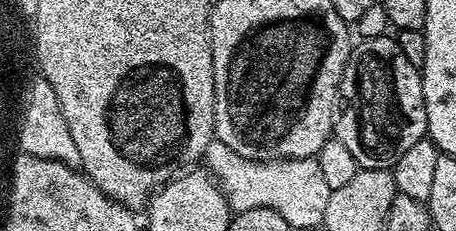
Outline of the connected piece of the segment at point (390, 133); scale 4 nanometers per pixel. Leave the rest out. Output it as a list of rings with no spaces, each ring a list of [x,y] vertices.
[[[393,37],[363,38],[351,49],[350,59],[342,73],[340,105],[336,110],[333,137],[338,138],[352,156],[356,156],[363,170],[390,170],[396,160],[400,160],[400,156],[416,144],[416,140],[427,137],[421,69],[404,57]]]

